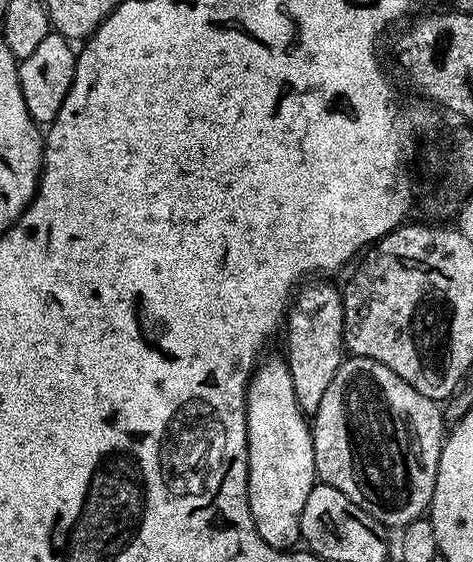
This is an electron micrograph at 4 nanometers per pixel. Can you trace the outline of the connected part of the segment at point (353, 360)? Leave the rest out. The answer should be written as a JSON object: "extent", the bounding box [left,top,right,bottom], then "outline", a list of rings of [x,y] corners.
{"extent":[311,355,447,530],"outline":[[[350,355],[342,359],[331,386],[323,393],[323,402],[311,418],[317,480],[342,491],[355,506],[365,510],[378,523],[400,530],[412,520],[428,513],[435,494],[435,478],[439,470],[441,446],[447,435],[447,421],[440,403],[427,394],[419,394],[415,386],[403,382],[395,370],[387,370],[383,362]]]}

